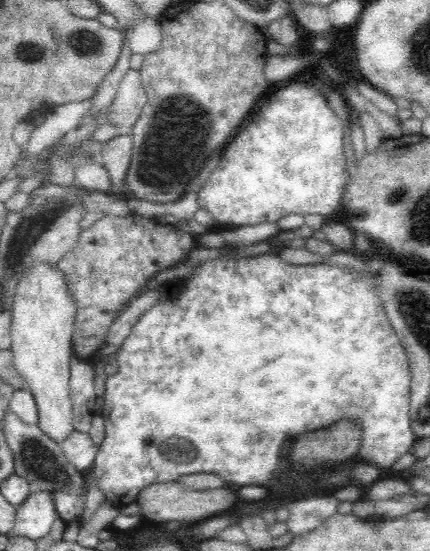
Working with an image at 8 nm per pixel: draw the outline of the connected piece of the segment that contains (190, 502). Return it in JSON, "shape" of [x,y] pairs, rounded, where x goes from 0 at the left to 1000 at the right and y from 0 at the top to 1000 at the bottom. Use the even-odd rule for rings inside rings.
{"shape":[[[412,869],[405,877],[360,877],[333,884],[316,911],[328,924],[326,935],[340,938],[340,942],[349,944],[349,949],[363,955],[372,946],[428,946],[430,949],[442,946],[451,951],[493,938],[502,931],[537,926],[549,909],[553,909],[553,902],[535,887],[512,884],[495,889],[456,891],[442,887],[437,880],[416,877]]]}

